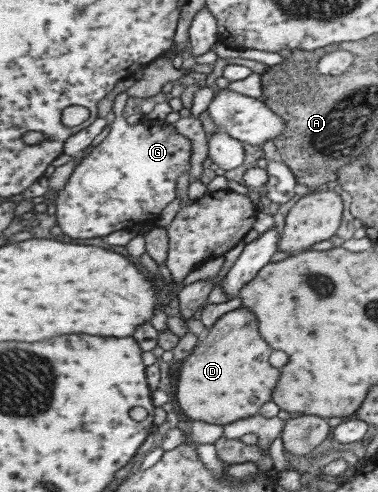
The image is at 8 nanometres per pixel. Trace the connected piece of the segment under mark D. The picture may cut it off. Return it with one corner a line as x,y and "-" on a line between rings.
240,306
225,313
181,362
174,397
181,413
190,421
222,426
254,416
263,403
271,400
271,389
279,377
279,371
267,363
269,355
271,347
259,337
249,309

